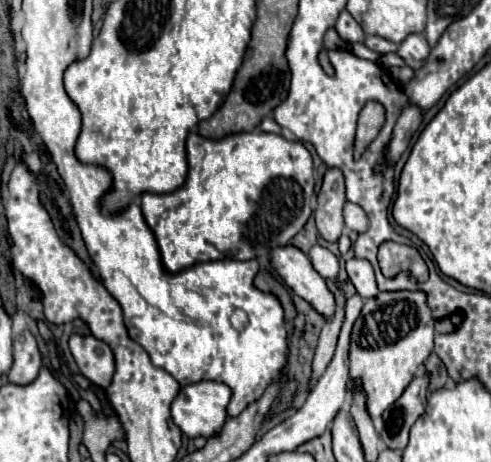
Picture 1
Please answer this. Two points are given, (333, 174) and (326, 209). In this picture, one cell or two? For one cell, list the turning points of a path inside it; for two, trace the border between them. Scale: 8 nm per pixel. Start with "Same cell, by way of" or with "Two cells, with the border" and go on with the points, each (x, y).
Same cell, by way of (327, 193), (335, 200)

